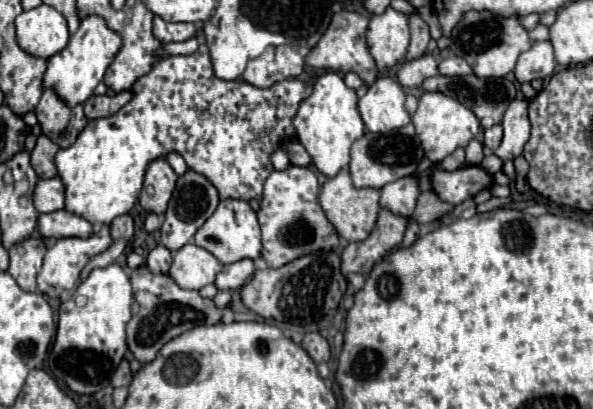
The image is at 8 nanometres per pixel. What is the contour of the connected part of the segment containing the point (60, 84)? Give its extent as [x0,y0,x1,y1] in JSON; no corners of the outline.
[43,16,121,108]

